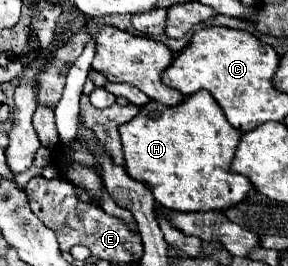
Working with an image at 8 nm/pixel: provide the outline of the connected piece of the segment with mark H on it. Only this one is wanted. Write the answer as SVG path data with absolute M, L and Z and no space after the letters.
M199 90L197 94L191 94L177 106L165 106L161 102L149 100L143 104L137 112L137 116L123 126L119 126L121 144L123 144L123 156L125 156L125 170L127 174L149 186L153 192L153 198L159 206L179 212L205 212L205 210L227 210L235 204L239 204L247 192L253 188L251 182L241 176L229 172L229 162L233 160L235 146L239 144L241 132L235 130L219 110L219 104L213 100L213 96L207 90Z

